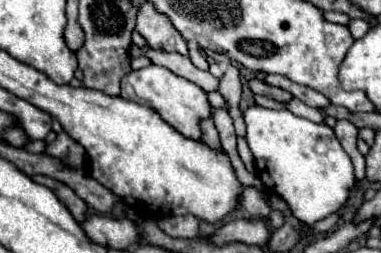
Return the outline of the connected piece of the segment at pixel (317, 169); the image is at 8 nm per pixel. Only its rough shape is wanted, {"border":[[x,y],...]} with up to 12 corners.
{"border":[[287,109],[243,117],[259,179],[301,223],[355,185],[331,127]]}

